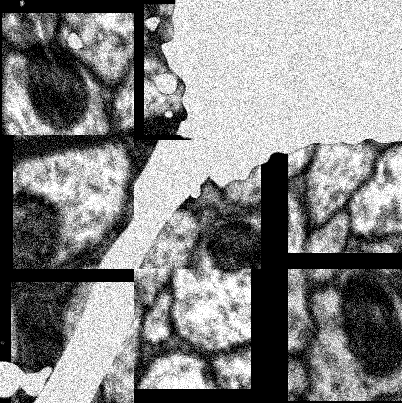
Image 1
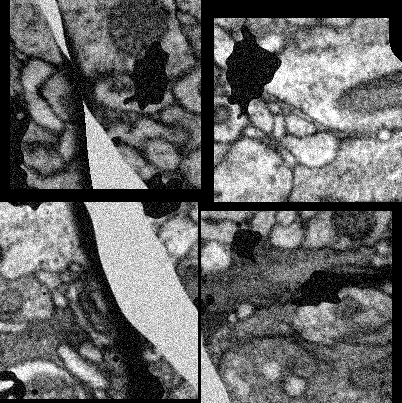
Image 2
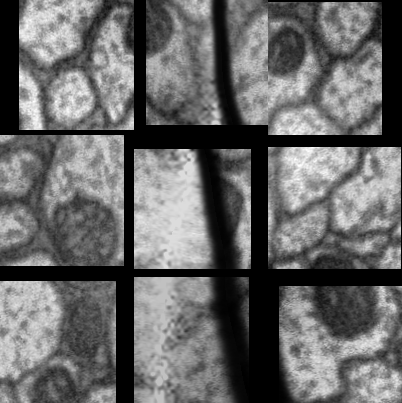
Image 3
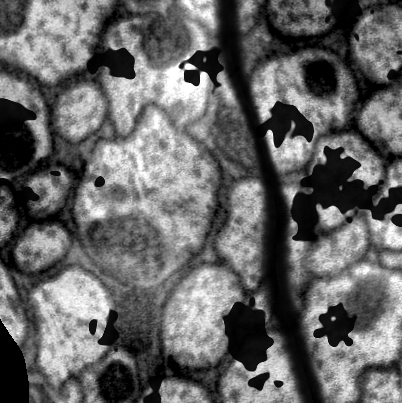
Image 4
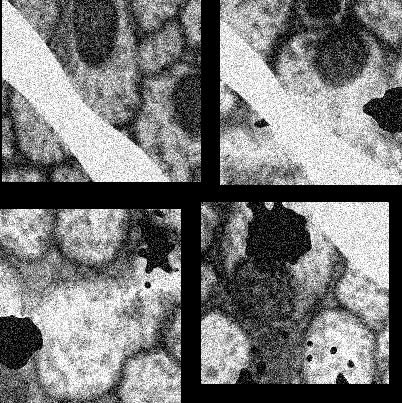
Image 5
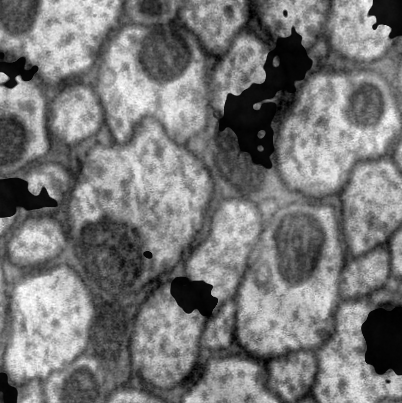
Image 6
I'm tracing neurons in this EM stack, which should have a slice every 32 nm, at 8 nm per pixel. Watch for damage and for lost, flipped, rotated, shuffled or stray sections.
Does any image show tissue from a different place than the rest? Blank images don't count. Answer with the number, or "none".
2

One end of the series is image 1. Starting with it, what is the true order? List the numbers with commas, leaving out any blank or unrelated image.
1, 3, 6, 5, 4

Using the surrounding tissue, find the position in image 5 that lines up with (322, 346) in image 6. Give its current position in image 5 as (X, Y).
(133, 119)

